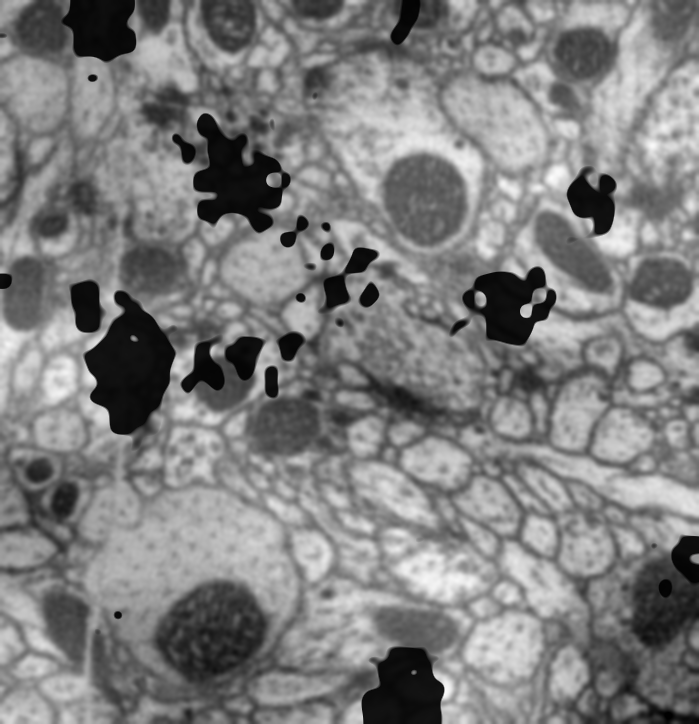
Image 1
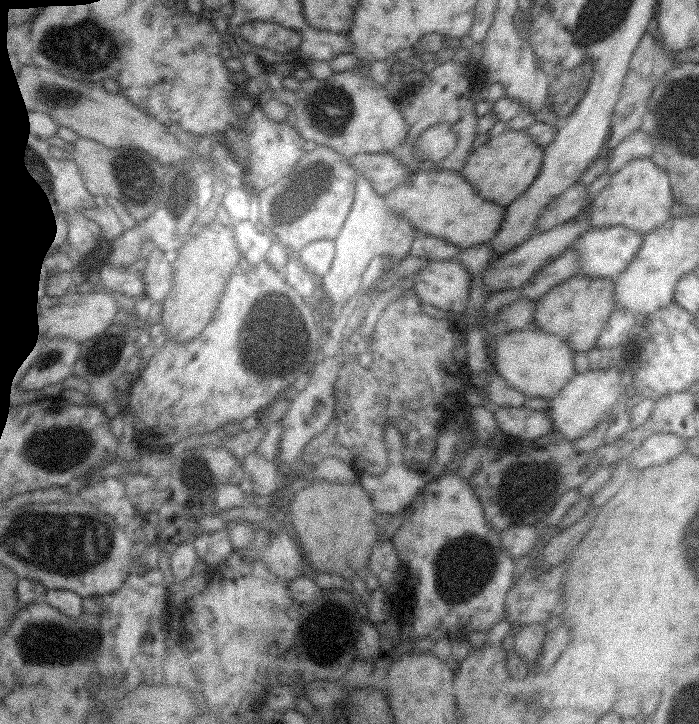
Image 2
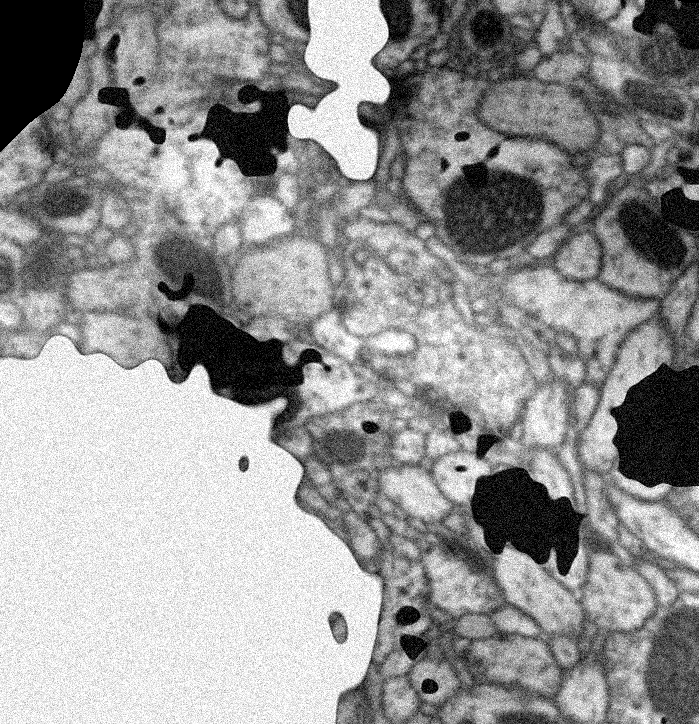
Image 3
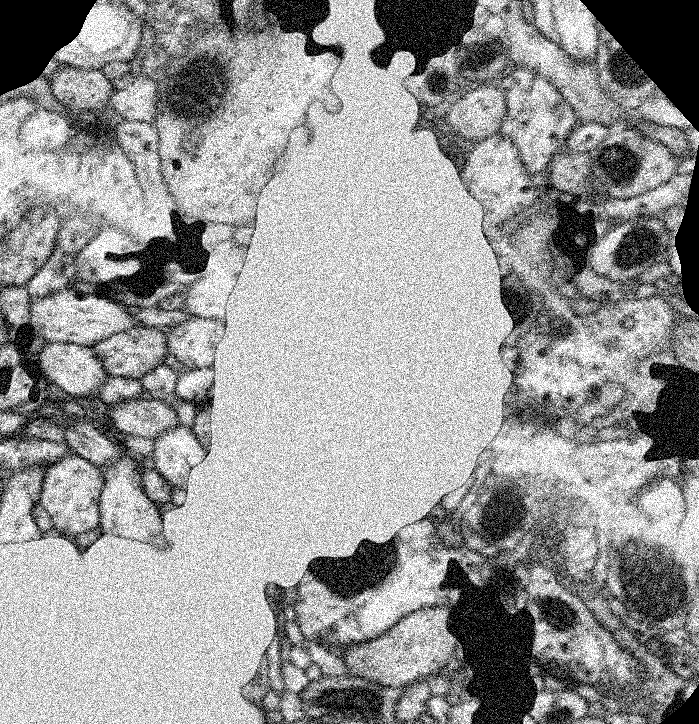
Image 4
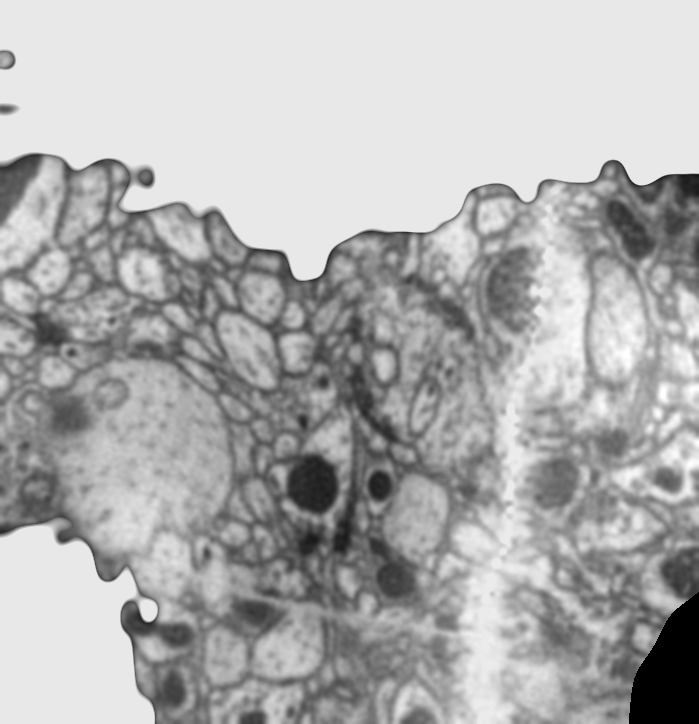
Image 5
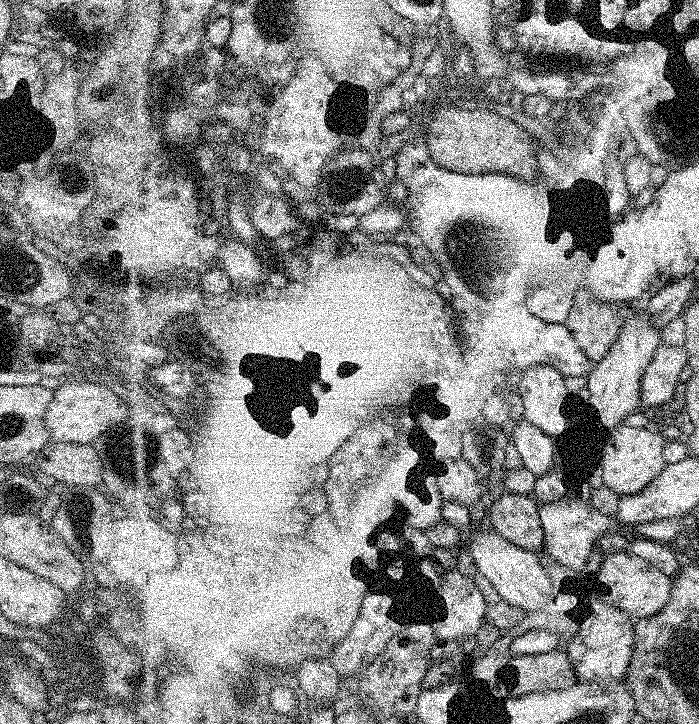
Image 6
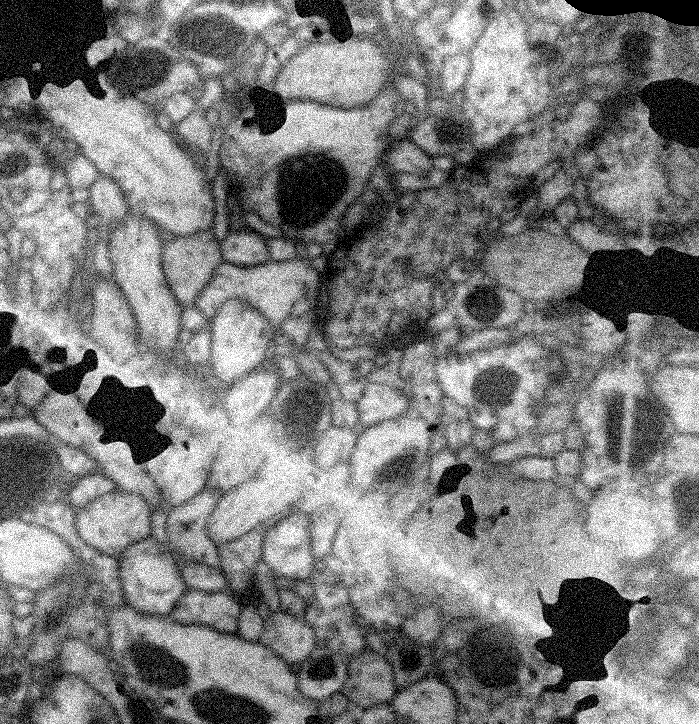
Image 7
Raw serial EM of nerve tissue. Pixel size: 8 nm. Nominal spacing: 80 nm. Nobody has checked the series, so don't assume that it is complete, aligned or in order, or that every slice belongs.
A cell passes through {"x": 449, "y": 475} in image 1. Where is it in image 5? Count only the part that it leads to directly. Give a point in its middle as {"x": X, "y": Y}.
{"x": 262, "y": 294}

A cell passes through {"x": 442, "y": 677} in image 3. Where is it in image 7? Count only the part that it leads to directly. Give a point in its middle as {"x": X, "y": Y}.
{"x": 290, "y": 639}

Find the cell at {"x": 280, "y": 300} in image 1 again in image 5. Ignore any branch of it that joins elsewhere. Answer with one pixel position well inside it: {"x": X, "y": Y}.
{"x": 413, "y": 525}

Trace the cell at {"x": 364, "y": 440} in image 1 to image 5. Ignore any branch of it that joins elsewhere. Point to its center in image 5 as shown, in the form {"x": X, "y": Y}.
{"x": 296, "y": 348}

